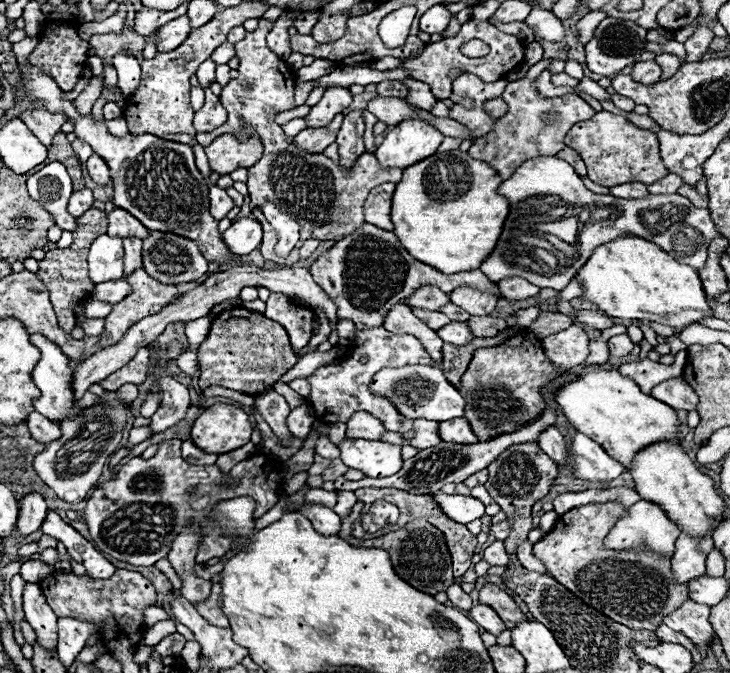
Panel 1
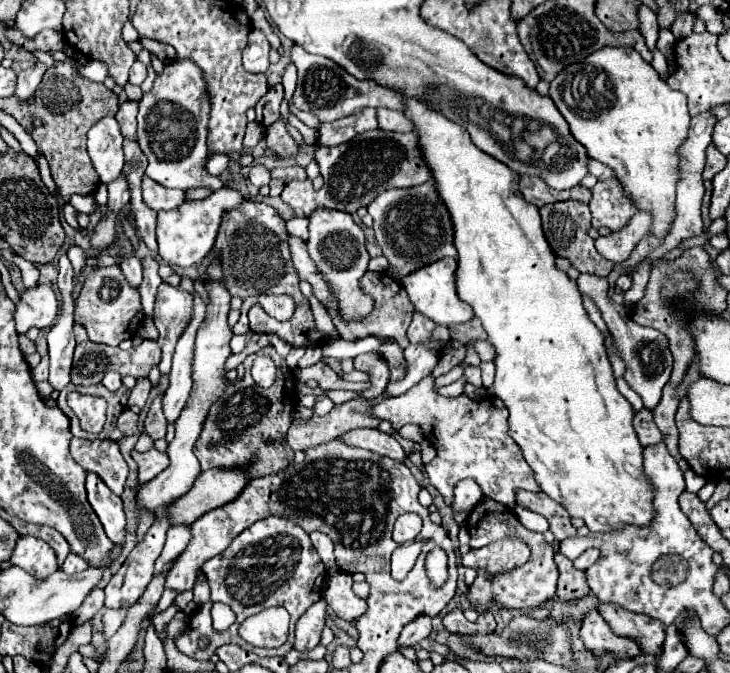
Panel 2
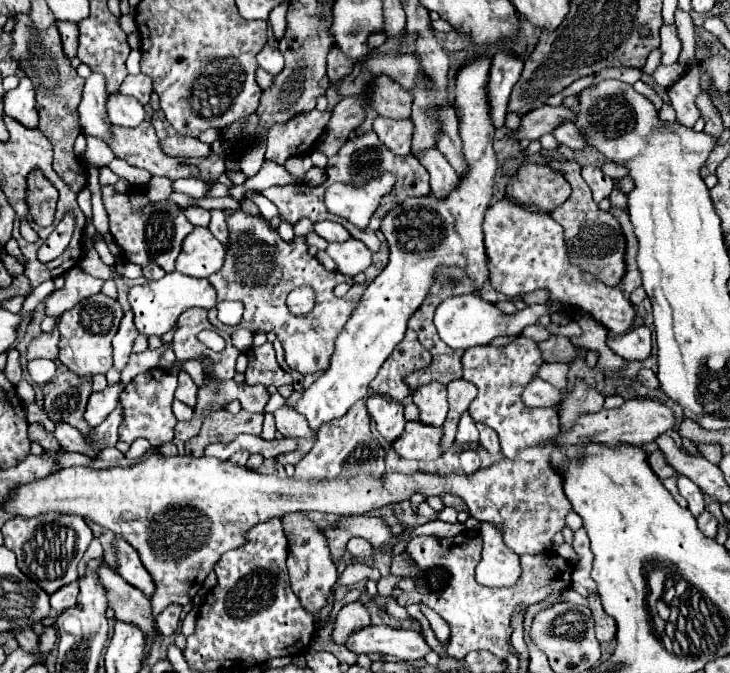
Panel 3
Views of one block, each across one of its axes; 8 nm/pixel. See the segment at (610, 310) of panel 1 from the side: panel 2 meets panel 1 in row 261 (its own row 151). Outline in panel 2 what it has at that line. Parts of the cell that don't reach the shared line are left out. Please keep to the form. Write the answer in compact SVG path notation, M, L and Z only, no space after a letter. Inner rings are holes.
M608 46L562 70L550 84L550 98L570 124L572 136L586 146L588 156L616 172L616 178L638 208L652 212L654 222L650 230L658 238L664 238L674 218L678 182L676 150L690 126L686 96L672 90L636 50ZM574 78L576 92L572 90L572 96L576 98L576 108L570 108L564 100L564 92L572 88Z

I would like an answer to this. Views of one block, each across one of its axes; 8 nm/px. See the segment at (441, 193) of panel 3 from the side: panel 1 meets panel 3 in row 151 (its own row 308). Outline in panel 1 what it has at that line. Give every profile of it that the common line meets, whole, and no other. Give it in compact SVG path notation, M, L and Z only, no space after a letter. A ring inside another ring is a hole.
M420 286L418 290L412 292L408 298L408 306L418 306L418 308L430 308L430 310L440 310L442 304L446 304L450 298L446 292L442 292L436 286Z

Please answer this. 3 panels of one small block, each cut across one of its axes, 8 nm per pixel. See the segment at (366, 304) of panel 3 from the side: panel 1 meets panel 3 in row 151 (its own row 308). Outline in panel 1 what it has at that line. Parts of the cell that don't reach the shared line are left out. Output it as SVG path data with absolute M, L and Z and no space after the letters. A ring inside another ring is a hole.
M456 288L454 292L450 292L450 302L470 312L470 316L488 316L494 310L496 300L498 298L494 294L478 292L472 288Z

